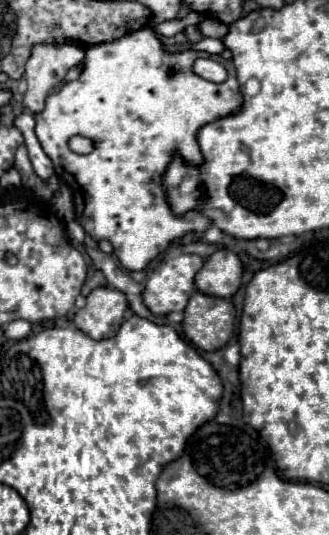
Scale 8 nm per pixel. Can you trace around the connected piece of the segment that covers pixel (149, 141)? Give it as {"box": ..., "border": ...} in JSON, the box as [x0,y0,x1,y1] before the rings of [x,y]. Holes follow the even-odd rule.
{"box":[35,27,243,271],"border":[[[141,27],[141,31],[123,35],[113,43],[97,43],[97,47],[87,47],[81,75],[75,81],[65,83],[57,93],[51,93],[45,101],[45,109],[35,115],[35,131],[41,147],[51,157],[55,175],[69,187],[69,191],[73,191],[75,221],[93,241],[107,239],[113,245],[121,265],[129,271],[143,271],[151,259],[169,247],[171,241],[191,231],[205,231],[211,223],[211,219],[197,209],[187,211],[185,215],[175,215],[167,203],[163,187],[163,175],[175,153],[187,163],[199,167],[203,163],[203,155],[199,151],[197,131],[211,121],[239,113],[243,105],[233,63],[225,61],[221,55],[209,55],[229,71],[227,79],[217,85],[193,73],[193,63],[197,57],[207,57],[207,53],[193,49],[169,53],[153,29]],[[73,135],[91,139],[93,151],[89,155],[73,153],[67,147],[67,141]]]}

